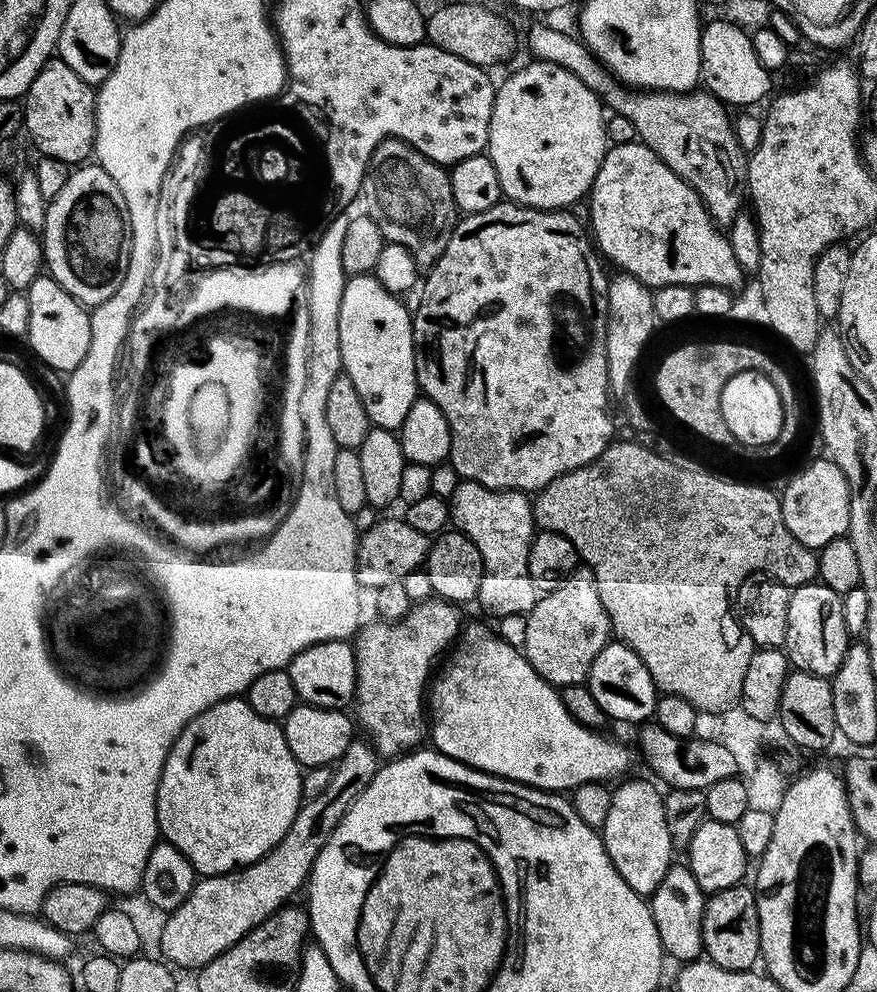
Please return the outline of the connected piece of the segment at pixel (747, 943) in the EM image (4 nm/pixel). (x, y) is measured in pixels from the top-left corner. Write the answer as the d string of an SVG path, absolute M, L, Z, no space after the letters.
M737 886L711 893L704 902L702 938L707 959L731 972L747 972L761 959L760 923L756 894L751 887Z

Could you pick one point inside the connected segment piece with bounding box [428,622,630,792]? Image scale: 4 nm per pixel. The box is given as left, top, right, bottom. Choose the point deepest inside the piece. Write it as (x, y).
(491, 710)

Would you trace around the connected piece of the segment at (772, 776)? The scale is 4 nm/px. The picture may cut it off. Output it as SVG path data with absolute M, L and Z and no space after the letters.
M739 706L724 712L699 712L694 722L693 737L725 747L734 756L737 775L741 778L748 795L748 806L754 810L775 814L785 798L788 782L787 779L784 780L778 767L760 764L759 760L763 742L786 738L785 727L778 716L772 720L753 718Z

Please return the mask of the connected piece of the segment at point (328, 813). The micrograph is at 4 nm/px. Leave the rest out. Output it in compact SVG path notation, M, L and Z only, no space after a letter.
M354 738L345 753L342 754L342 758L337 760L333 767L330 785L326 786L322 794L318 794L318 798L304 800L301 803L298 814L294 818L294 822L290 822L290 830L286 830L282 842L275 844L261 860L248 864L245 868L237 868L234 872L223 872L221 876L205 876L195 881L189 896L167 913L168 921L160 928L161 953L159 952L159 955L177 969L199 970L214 958L218 958L218 954L222 954L227 948L237 944L246 933L257 928L263 920L285 907L291 901L288 899L299 888L301 891L307 885L308 876L312 872L312 867L322 846L326 846L330 834L336 832L338 822L345 816L346 810L356 800L358 794L373 780L379 765L380 758L376 755L375 749L365 739Z

